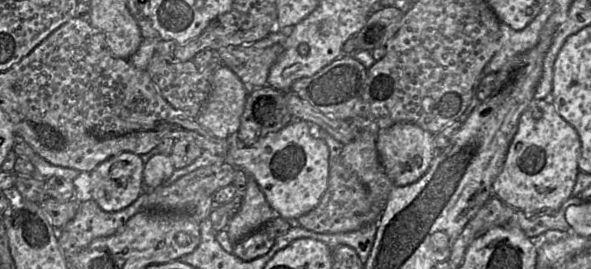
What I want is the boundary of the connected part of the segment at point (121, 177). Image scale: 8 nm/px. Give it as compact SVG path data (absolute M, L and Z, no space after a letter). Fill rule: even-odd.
M132 152L114 155L91 172L91 199L106 212L116 212L133 203L143 182L141 157Z

